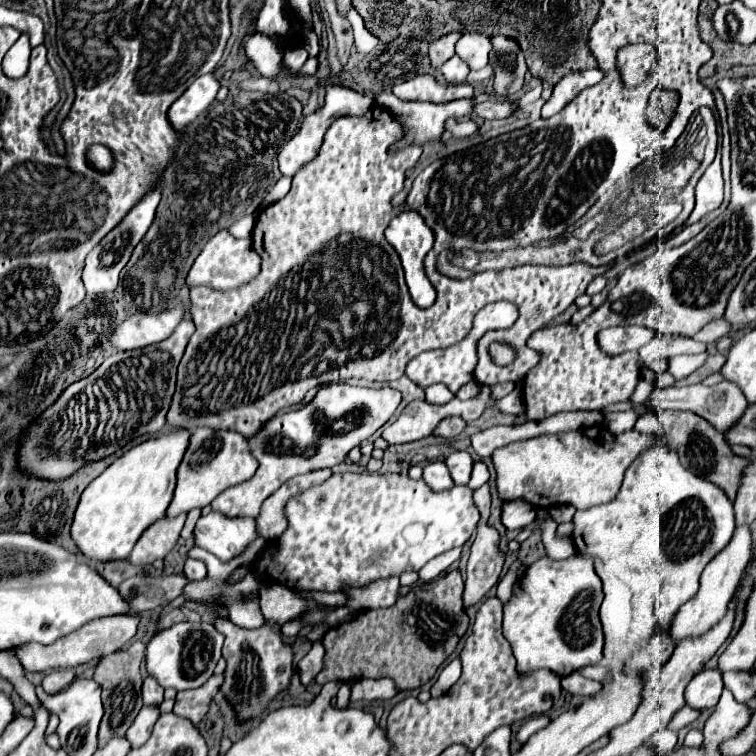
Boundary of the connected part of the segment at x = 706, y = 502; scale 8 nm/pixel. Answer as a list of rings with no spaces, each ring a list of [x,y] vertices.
[[[653,413],[637,419],[635,431],[653,435],[657,443],[645,449],[625,471],[625,479],[617,497],[609,503],[595,505],[573,516],[572,542],[578,553],[599,557],[605,565],[596,568],[603,584],[605,599],[601,603],[603,623],[603,655],[609,657],[607,665],[615,667],[619,659],[625,659],[627,649],[646,643],[657,625],[669,625],[679,607],[691,599],[699,589],[699,577],[705,565],[731,541],[735,531],[733,503],[713,483],[689,473],[677,457],[677,451],[669,449],[661,435],[661,425]]]

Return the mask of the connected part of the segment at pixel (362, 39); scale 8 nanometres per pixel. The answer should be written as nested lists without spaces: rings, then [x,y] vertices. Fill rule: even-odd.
[[[354,8],[347,11],[347,19],[349,19],[349,23],[353,25],[353,33],[355,33],[355,47],[357,47],[357,51],[359,51],[359,53],[363,53],[363,55],[371,53],[371,51],[375,49],[375,45],[379,43],[379,39],[377,39],[375,35],[371,35],[371,33],[365,29],[361,15],[359,15]]]

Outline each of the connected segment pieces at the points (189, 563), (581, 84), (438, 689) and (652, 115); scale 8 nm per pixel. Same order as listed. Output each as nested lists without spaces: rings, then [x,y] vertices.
[[[187,559],[183,573],[187,579],[203,579],[207,575],[207,569],[205,569],[205,563],[201,559]]]
[[[587,69],[581,73],[569,73],[565,79],[561,79],[553,88],[551,99],[543,107],[541,117],[553,117],[559,113],[565,105],[569,105],[585,87],[591,87],[601,81],[601,71],[599,69]]]
[[[453,659],[442,671],[435,684],[431,687],[432,698],[438,698],[447,693],[457,682],[461,675],[462,667],[460,659]]]
[[[671,89],[659,91],[657,99],[655,99],[655,93],[653,93],[651,99],[649,99],[649,107],[647,107],[647,115],[649,115],[651,125],[657,127],[659,131],[665,131],[667,125],[671,123],[671,119],[673,119],[677,103],[679,103],[677,91],[671,91]]]

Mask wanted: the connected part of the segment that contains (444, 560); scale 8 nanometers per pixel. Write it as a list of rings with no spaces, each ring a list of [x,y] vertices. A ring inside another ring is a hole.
[[[451,549],[451,551],[447,551],[447,553],[443,553],[443,555],[431,559],[431,561],[419,571],[419,581],[421,581],[421,583],[433,581],[433,579],[435,579],[439,573],[443,573],[453,561],[457,561],[459,555],[461,555],[461,549]]]

